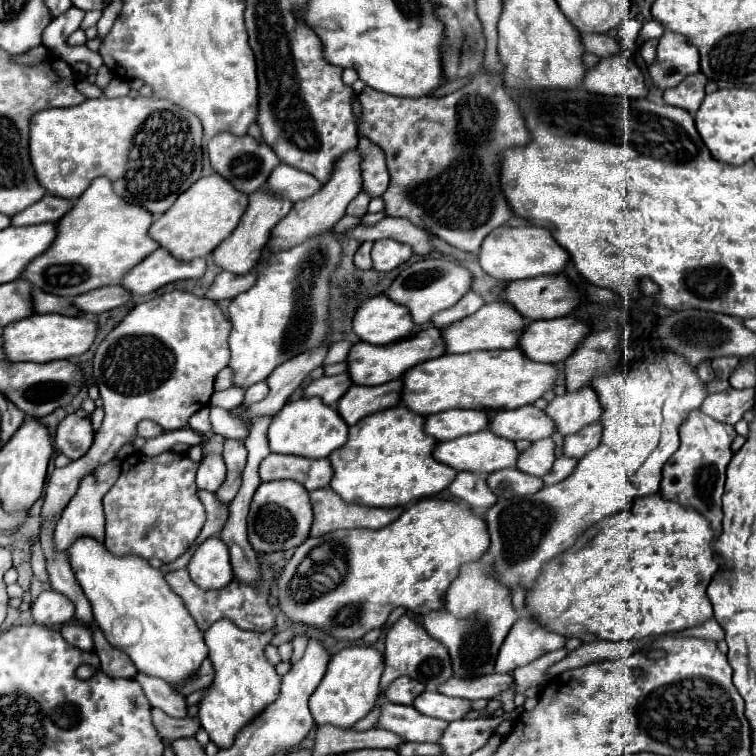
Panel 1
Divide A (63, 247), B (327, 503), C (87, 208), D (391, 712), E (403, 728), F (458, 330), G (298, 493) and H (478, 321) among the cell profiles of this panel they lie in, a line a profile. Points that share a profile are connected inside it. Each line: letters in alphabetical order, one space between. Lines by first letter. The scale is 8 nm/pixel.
A C
B
D E
F H
G

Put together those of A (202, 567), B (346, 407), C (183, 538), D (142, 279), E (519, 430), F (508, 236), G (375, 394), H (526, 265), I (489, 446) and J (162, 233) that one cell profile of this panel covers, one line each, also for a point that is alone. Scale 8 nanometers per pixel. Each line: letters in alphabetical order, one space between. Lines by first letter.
A
B G
C
D
E
F H
I
J

